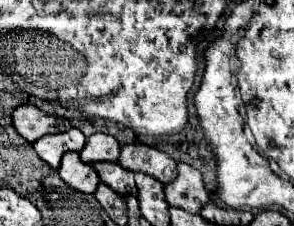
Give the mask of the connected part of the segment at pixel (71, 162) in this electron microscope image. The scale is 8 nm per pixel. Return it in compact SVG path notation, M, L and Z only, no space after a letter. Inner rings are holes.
M79 153L63 155L63 161L59 165L59 175L67 185L71 185L73 189L77 189L81 193L95 193L97 185L101 183L93 165L83 163Z

